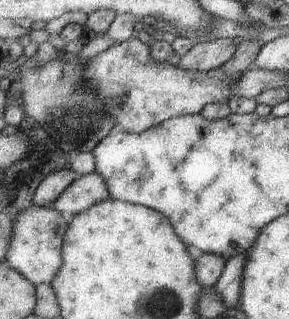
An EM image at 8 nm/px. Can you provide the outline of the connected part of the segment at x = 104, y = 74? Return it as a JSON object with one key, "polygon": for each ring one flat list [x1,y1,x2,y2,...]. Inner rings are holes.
{"polygon":[[134,36,86,63,84,80,98,91,106,110,123,130,140,134,169,118,199,114,205,105,227,102,234,95,234,85,241,74,229,75,223,67,198,72,179,65,153,63,150,51,149,44]]}

